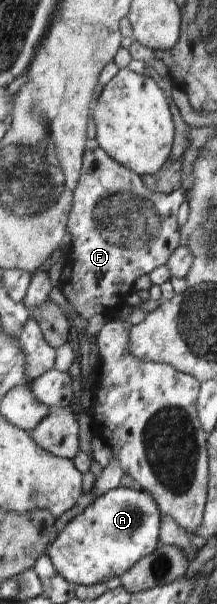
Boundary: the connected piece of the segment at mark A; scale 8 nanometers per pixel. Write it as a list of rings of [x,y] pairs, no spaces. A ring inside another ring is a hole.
[[[116,487],[102,496],[96,497],[81,514],[69,521],[55,536],[49,547],[50,562],[59,575],[73,586],[97,585],[111,578],[120,578],[143,556],[152,554],[160,542],[161,513],[155,498],[145,490]]]

